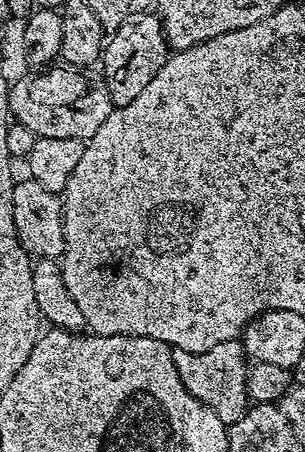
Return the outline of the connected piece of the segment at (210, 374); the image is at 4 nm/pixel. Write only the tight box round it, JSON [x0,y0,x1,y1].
[174,340,252,427]

